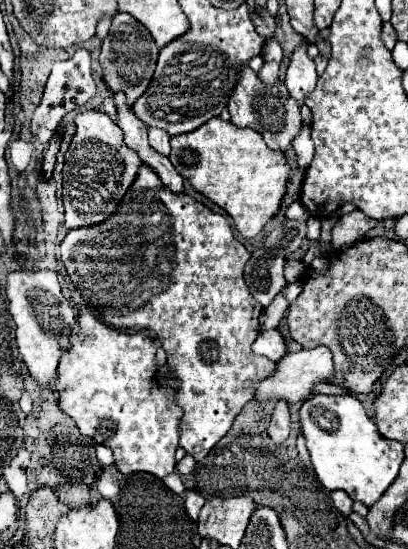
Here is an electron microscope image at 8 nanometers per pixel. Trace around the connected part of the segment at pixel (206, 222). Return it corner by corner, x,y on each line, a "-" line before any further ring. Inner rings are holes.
141,164
133,184
129,186
127,194
123,196
123,202
119,202
117,210
111,214
111,218
93,224
93,226
83,226
83,228
73,228
67,232
67,236
63,238
63,242
59,244
59,254
61,260
67,268
67,274
71,278
71,282
77,286
77,290
81,292
81,296
85,298
85,302
89,304
91,310
97,310
99,318
107,324
113,326
117,330
145,330
149,334
153,334
155,338
159,338
165,354
167,354
167,366
165,370
171,374
173,384
175,384
175,404
183,410
183,416
179,420
179,446
187,450
187,454
191,454
197,462
201,462
209,450
229,432
235,416
241,412
241,408
253,398
253,390
247,388
249,382
255,382
259,378
265,378
271,372
271,362
267,358
259,358
251,354
251,344
255,342
255,338
259,336
259,314
261,314
261,306
255,302
255,298
251,296
245,278
243,278
243,268
247,264
247,260
251,258
251,252
235,238
231,224
225,216
209,210
205,204
197,202
195,198
191,198
189,194
175,194
171,190
167,190
167,186
163,186
163,182
159,180
159,176
155,174
155,170
151,170
147,164
-
169,256
173,258
173,270
171,270
171,282
169,282

